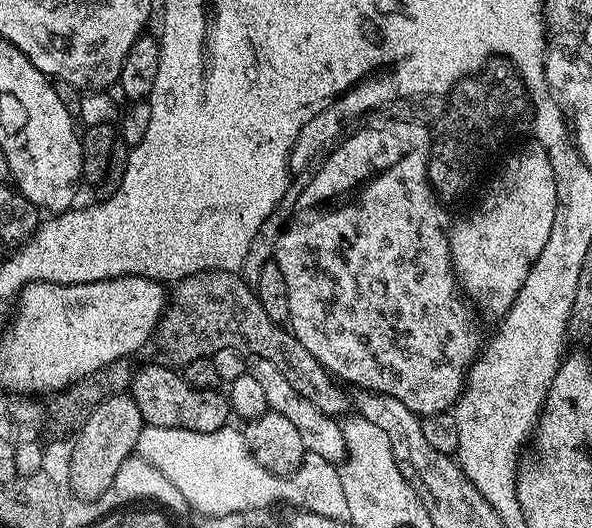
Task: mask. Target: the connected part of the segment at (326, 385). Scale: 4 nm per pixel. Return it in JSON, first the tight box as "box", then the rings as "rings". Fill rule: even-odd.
{"box":[155,270,351,416],"rings":[[[208,270],[202,274],[192,274],[172,287],[167,298],[165,313],[161,315],[155,343],[170,358],[170,363],[184,368],[189,362],[200,358],[212,358],[220,349],[233,349],[244,356],[262,358],[275,368],[321,414],[345,416],[351,410],[351,398],[344,394],[332,374],[328,374],[299,344],[299,340],[288,329],[282,328],[267,316],[254,289],[244,281],[240,273],[231,270]]]}

